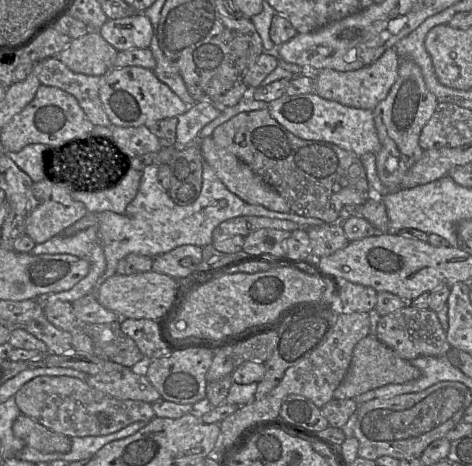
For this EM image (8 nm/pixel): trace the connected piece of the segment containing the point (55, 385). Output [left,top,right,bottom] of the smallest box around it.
[14,376,155,437]

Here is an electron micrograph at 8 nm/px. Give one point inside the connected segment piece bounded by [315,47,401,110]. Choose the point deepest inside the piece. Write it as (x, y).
(364, 88)

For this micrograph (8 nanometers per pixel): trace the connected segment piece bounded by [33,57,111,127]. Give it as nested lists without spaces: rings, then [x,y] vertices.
[[[56,57],[34,64],[33,71],[41,84],[57,87],[74,96],[94,126],[111,126],[99,98],[101,77],[72,72]]]

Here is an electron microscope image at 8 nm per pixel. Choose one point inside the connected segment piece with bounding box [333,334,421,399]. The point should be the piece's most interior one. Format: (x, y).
(373, 365)

